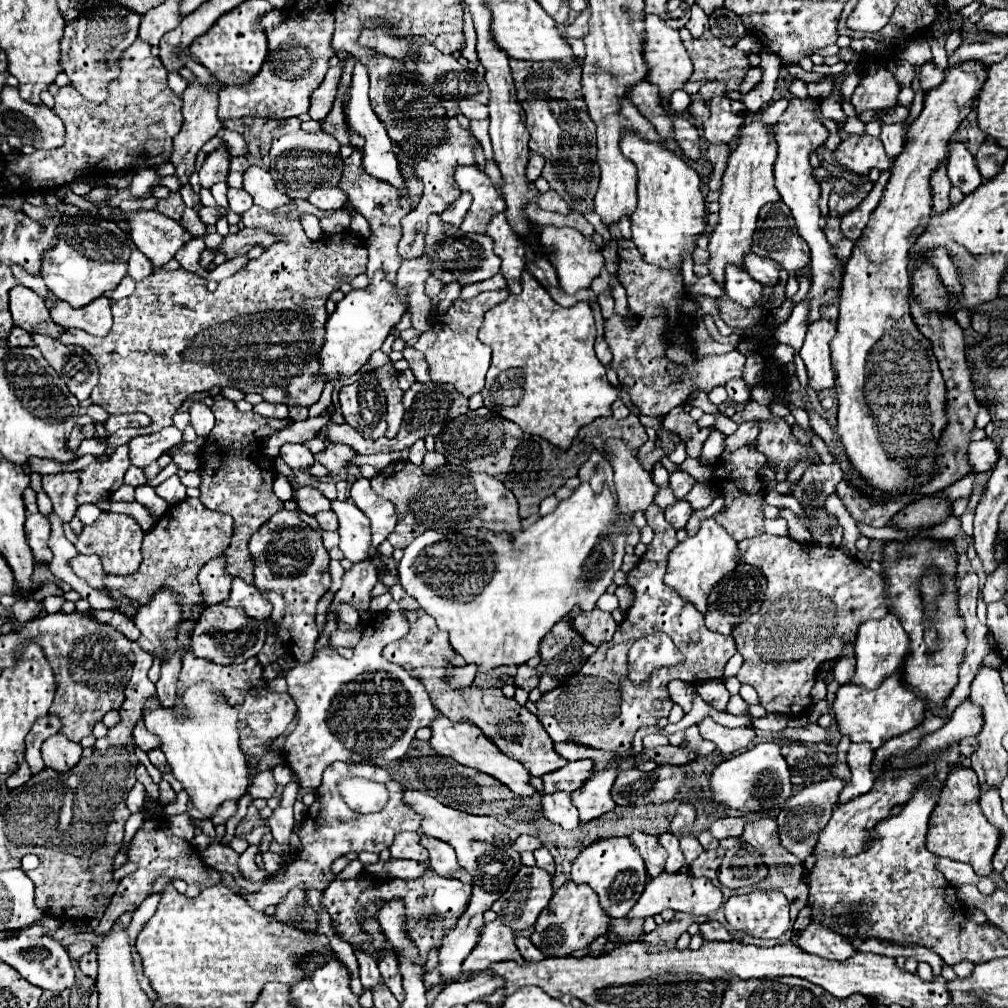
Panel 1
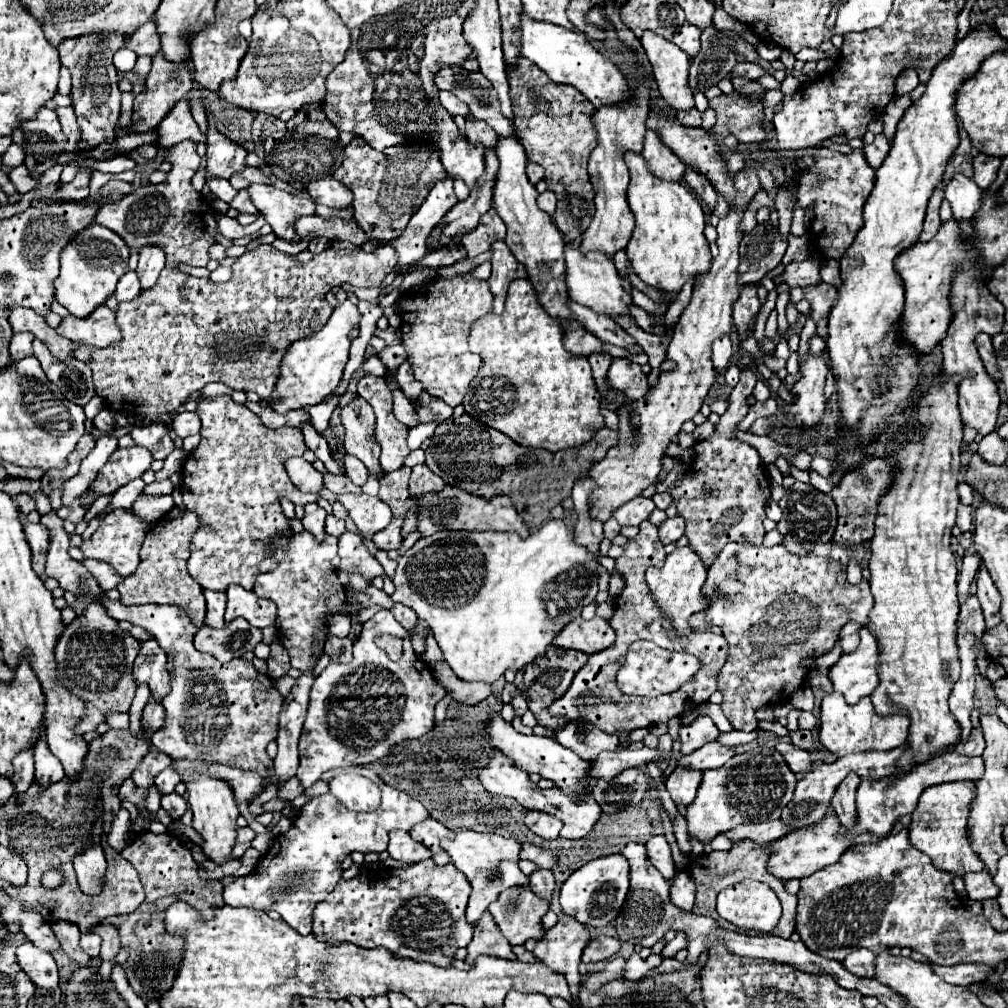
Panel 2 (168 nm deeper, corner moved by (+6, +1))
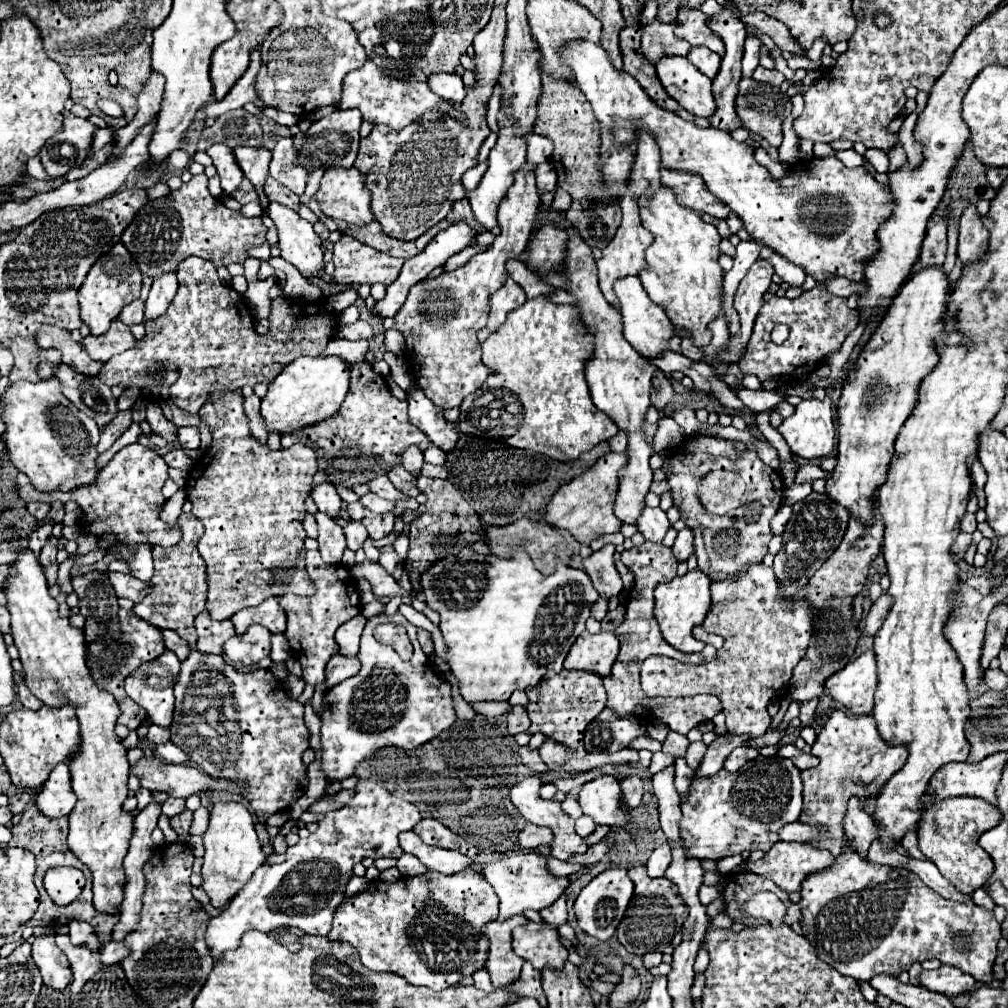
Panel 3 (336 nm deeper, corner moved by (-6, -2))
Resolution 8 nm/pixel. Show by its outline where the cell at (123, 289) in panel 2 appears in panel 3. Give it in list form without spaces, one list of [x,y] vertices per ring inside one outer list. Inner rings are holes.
[[[137,298],[135,302],[127,304],[127,306],[121,310],[119,318],[121,318],[127,326],[131,326],[131,324],[141,324],[141,322],[143,322],[143,306],[145,306],[145,302],[143,302],[141,298]]]

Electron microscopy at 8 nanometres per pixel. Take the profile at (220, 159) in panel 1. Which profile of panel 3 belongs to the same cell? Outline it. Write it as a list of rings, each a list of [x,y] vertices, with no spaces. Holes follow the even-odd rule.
[[[235,148],[235,160],[245,174],[245,178],[257,188],[263,196],[263,180],[269,176],[269,160],[271,152],[267,148]]]

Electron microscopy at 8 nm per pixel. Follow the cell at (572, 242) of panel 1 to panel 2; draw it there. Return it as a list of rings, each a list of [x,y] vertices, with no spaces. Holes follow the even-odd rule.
[[[567,243],[565,247],[565,263],[567,263],[567,287],[569,287],[569,297],[583,305],[593,309],[599,315],[605,317],[617,317],[617,315],[629,315],[629,305],[631,295],[623,289],[621,285],[621,277],[613,265],[611,259],[607,259],[605,255],[599,253],[591,253],[591,255],[583,255],[581,249],[575,249],[571,243]]]

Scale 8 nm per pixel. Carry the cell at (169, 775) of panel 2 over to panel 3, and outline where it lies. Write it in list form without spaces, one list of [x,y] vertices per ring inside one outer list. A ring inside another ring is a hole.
[[[169,796],[167,802],[163,802],[163,814],[169,816],[169,818],[171,818],[173,814],[179,814],[181,808],[185,808],[185,800],[183,800],[183,798],[173,798],[173,796]]]

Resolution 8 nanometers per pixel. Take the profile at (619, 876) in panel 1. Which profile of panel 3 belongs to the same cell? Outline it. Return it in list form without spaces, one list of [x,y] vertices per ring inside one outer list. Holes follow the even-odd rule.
[[[625,868],[603,870],[579,892],[579,896],[575,900],[573,910],[577,916],[579,928],[597,940],[609,940],[615,934],[631,898],[633,898],[633,882],[629,880],[627,870]]]

